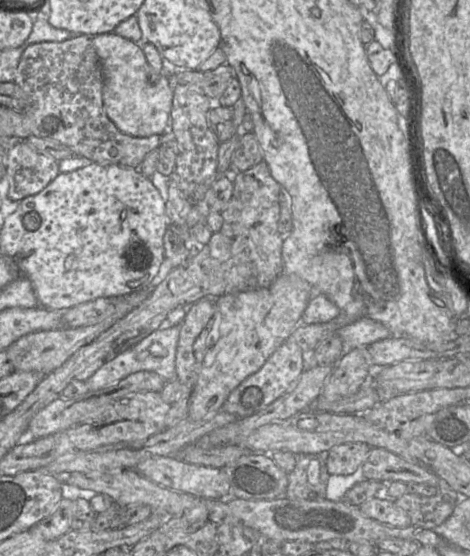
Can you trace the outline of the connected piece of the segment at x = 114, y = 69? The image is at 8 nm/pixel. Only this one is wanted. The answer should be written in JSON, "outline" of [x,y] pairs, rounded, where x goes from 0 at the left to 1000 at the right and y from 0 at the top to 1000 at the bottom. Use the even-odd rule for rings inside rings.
{"outline":[[[245,58],[209,61],[198,67],[198,77],[211,101],[219,135],[219,183],[230,210],[262,239],[283,246],[315,246],[345,243],[360,232],[362,203],[368,182],[370,147],[362,131],[347,131],[332,147],[319,147],[319,119],[302,88],[306,74],[283,76],[249,63]]]}

